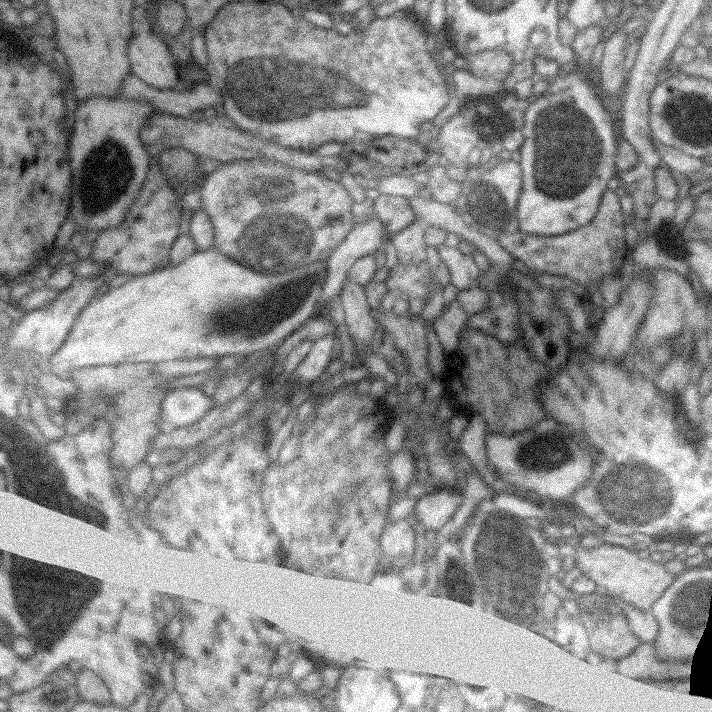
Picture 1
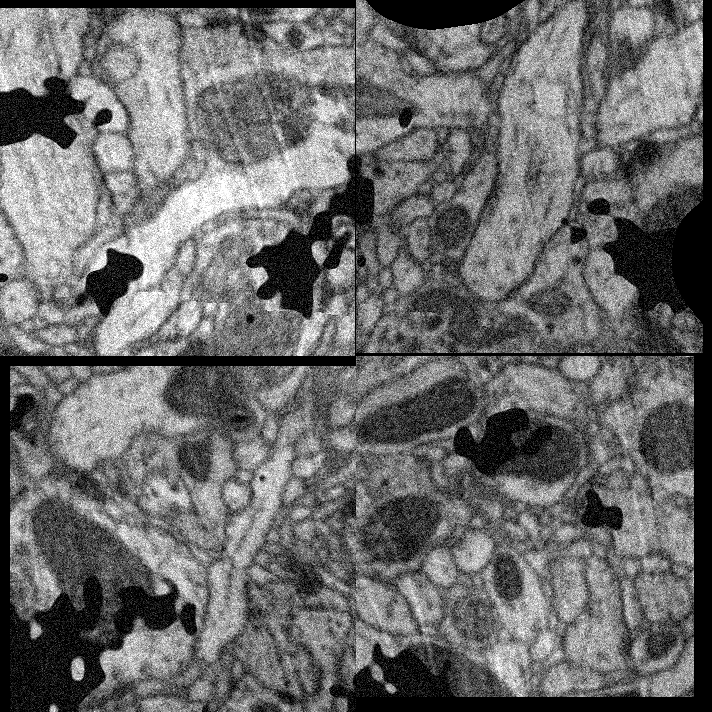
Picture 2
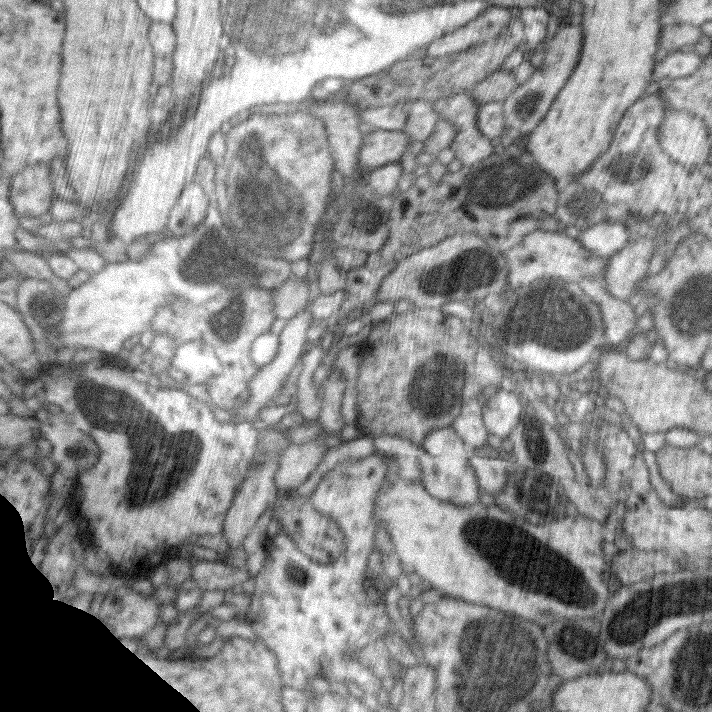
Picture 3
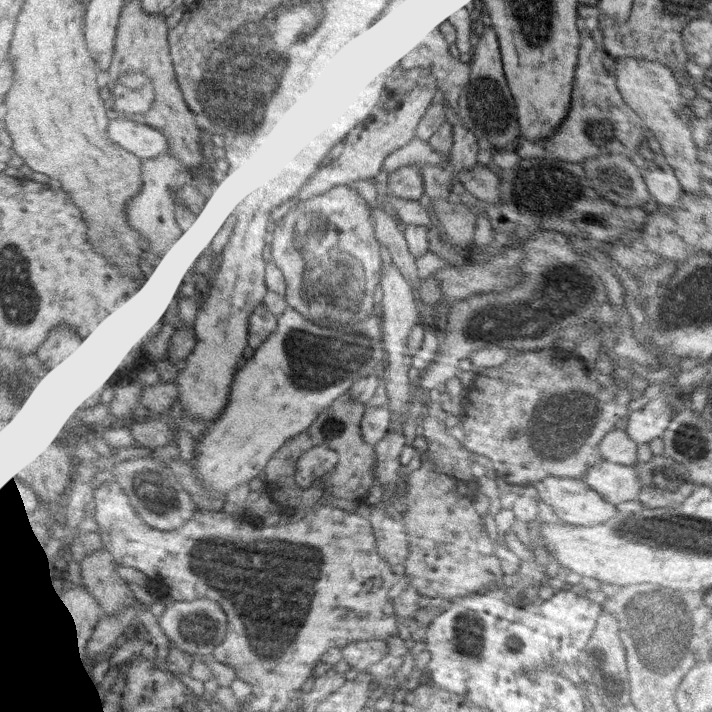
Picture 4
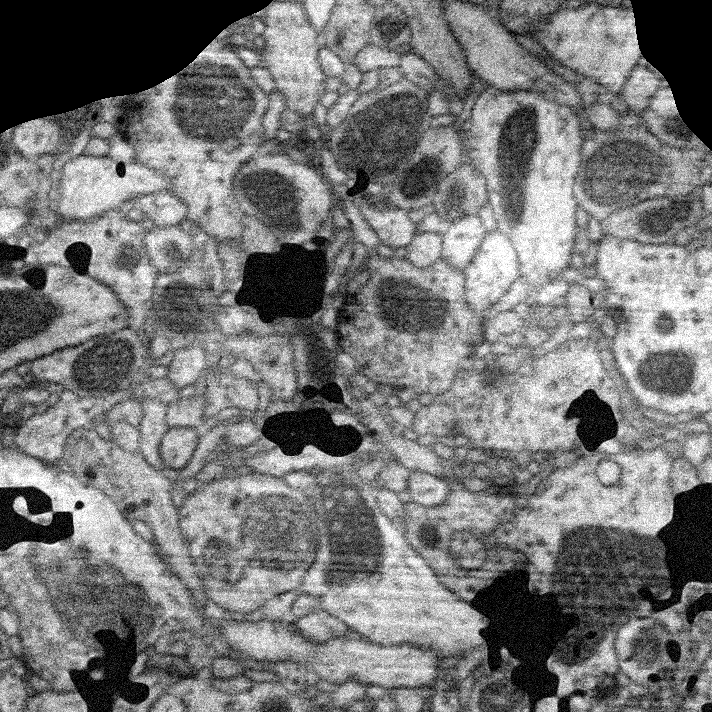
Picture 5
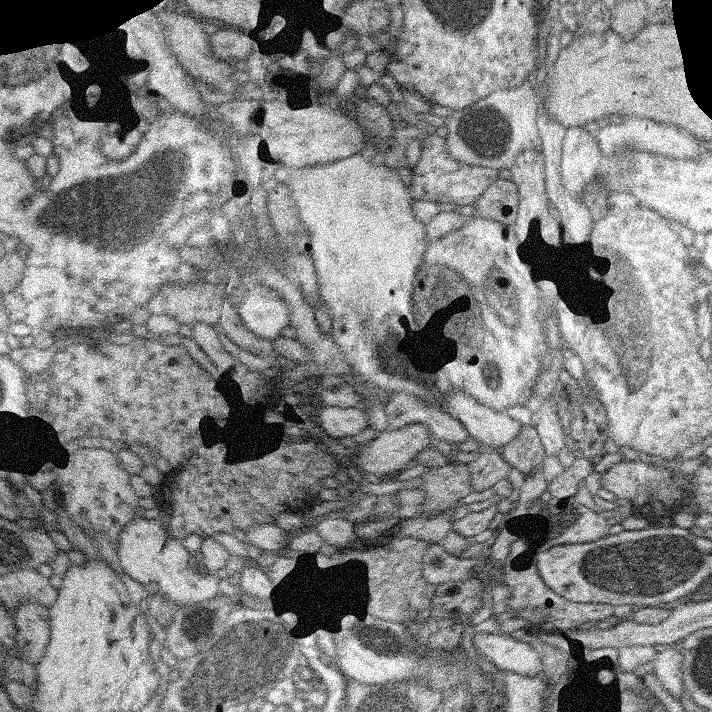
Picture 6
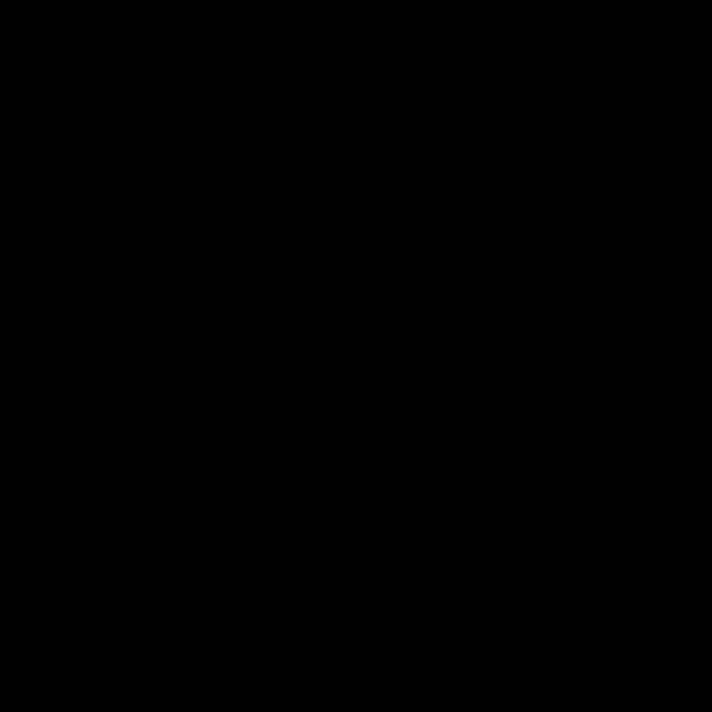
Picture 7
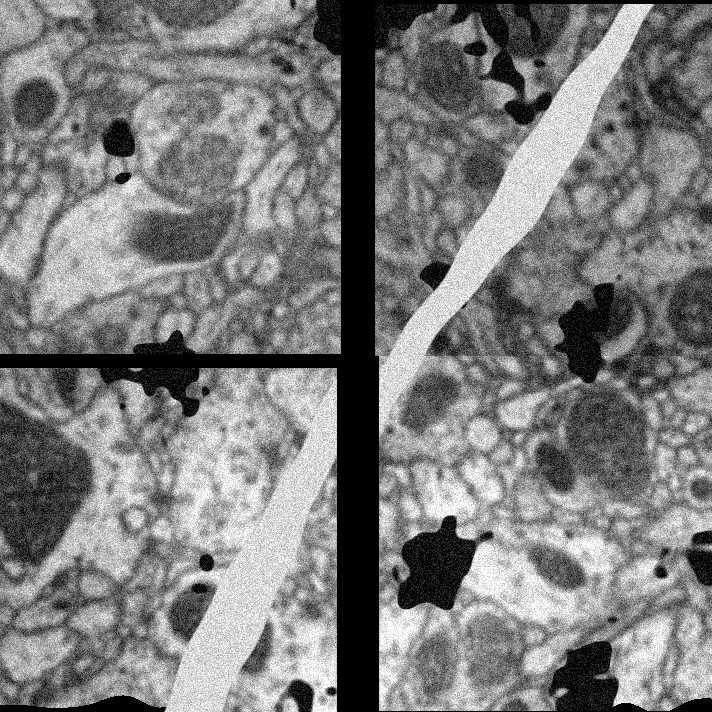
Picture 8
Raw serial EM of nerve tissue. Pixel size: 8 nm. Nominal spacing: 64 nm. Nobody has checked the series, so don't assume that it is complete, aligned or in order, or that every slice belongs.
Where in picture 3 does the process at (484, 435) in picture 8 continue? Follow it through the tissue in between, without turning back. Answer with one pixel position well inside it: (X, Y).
(472, 426)

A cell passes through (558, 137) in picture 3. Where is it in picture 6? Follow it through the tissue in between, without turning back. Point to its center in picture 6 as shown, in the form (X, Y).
(639, 567)

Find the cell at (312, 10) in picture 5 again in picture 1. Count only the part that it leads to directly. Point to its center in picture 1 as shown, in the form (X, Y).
(641, 622)

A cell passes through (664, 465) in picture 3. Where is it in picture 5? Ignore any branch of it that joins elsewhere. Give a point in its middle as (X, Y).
(348, 32)

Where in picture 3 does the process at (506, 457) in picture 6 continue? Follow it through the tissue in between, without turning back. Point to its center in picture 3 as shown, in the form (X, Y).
(386, 147)

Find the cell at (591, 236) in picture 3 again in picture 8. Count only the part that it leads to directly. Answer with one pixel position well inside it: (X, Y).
(636, 203)

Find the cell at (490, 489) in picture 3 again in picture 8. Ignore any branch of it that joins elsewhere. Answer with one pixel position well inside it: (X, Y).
(480, 470)

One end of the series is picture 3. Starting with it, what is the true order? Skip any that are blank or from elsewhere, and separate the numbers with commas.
3, 2, 4, 5, 8, 1, 6

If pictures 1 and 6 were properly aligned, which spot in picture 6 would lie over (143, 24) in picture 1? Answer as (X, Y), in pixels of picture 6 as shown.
(604, 133)

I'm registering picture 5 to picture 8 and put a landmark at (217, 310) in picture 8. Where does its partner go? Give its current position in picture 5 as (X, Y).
(400, 453)

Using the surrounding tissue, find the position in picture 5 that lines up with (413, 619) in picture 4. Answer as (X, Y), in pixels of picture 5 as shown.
(648, 432)

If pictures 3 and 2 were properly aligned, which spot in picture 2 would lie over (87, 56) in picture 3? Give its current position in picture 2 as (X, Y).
(23, 165)

